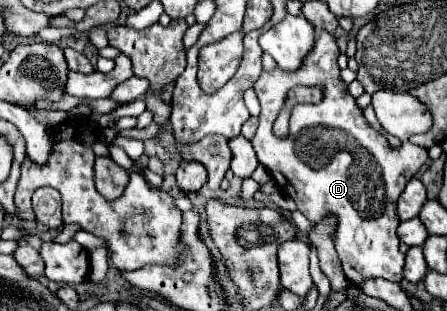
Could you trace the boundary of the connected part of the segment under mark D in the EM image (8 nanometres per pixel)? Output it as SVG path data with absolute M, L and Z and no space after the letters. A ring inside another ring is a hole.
M320 32L316 38L316 50L308 54L308 62L296 74L280 74L280 70L264 72L254 84L258 100L262 104L260 126L250 140L258 162L272 172L280 172L296 190L296 206L310 220L320 222L326 214L338 216L336 250L344 266L344 274L350 282L362 282L366 278L384 278L390 282L402 280L404 254L400 254L400 240L396 228L400 224L396 214L396 200L402 194L410 178L428 160L422 146L404 142L394 150L386 138L370 128L356 98L348 92L348 84L340 78L336 58L340 50L336 40L328 32ZM294 86L326 86L326 96L320 104L296 104L290 112L290 134L278 140L272 134L272 124L278 112L284 108L288 92Z

